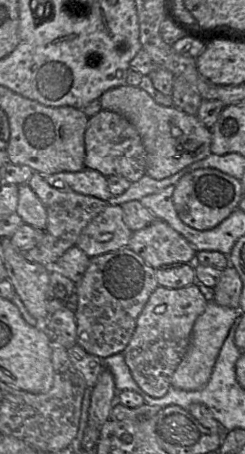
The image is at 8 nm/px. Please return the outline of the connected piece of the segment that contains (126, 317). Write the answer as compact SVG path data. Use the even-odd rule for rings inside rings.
M130 248L91 257L76 288L79 299L75 311L77 344L101 359L123 352L134 333L139 314L158 287L155 271Z

